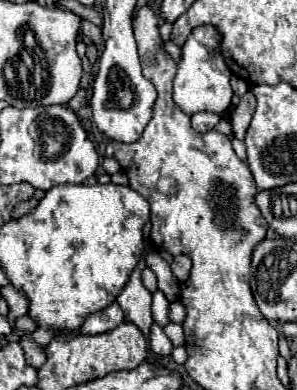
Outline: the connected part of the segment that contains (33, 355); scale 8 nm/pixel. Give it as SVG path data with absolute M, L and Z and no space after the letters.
M24 334L24 336L20 338L20 344L22 344L24 352L26 352L26 362L28 362L32 368L38 370L38 368L44 364L44 360L46 360L46 352L44 352L44 348L36 348L36 344L32 344L32 340L28 340L28 336L30 336L30 334Z

